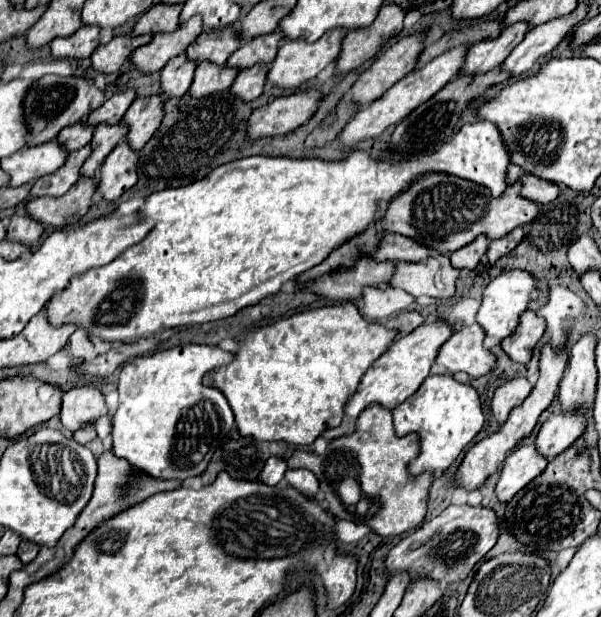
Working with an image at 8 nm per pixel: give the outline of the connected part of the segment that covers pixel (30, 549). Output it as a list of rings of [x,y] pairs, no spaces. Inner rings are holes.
[[[21,541],[19,543],[19,549],[17,549],[17,557],[27,565],[29,561],[35,559],[35,555],[39,553],[39,545],[35,543],[29,543],[29,541]]]

